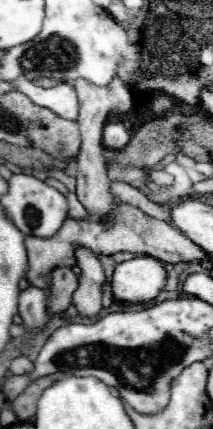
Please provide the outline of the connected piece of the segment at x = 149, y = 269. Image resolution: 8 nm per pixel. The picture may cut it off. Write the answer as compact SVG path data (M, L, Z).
M143 255L117 265L113 273L113 295L127 303L153 301L167 285L167 271L155 257Z

